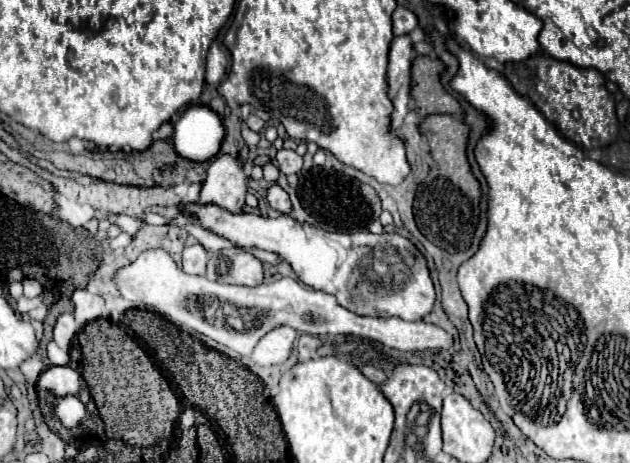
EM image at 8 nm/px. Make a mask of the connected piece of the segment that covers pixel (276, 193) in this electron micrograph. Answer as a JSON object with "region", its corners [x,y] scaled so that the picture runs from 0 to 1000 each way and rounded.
{"region":[[[430,395],[430,400],[427,400],[421,430],[427,434],[427,447],[430,447],[430,451],[437,451],[437,456],[443,456],[443,460],[449,460],[449,464],[462,464],[462,456],[465,456],[462,430],[459,430],[459,421],[456,421],[440,395]]]}

